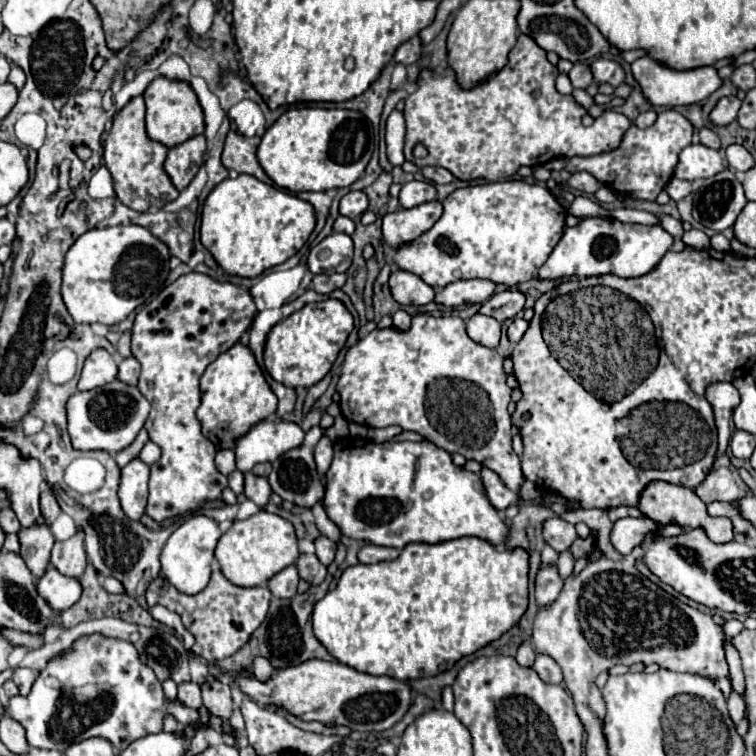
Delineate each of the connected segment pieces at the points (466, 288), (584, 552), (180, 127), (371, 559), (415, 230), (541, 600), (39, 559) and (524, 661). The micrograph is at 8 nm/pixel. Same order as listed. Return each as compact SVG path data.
M458 280L436 292L434 302L446 308L458 308L464 304L482 304L494 294L494 284L490 280Z
M592 530L586 538L576 538L568 552L574 556L574 560L586 558L588 562L594 562L594 560L598 560L598 556L602 556L602 550L594 546L596 540L598 540L598 532Z
M158 76L144 92L146 102L146 134L150 140L164 144L166 148L174 148L198 134L204 132L204 114L198 104L196 94L186 82L168 80Z
M366 544L358 552L358 560L362 564L376 564L376 562L382 562L382 560L394 560L398 554L400 554L400 550L396 550L396 548L384 548L384 546Z
M438 200L420 204L418 208L400 208L398 212L384 216L384 240L390 246L398 248L430 230L440 216L442 204Z
M556 566L542 568L536 576L536 602L540 608L546 608L546 604L552 604L558 598L558 592L562 592L562 578L558 576Z
M30 526L30 528L22 528L18 532L20 536L20 556L24 558L26 566L30 568L30 572L34 574L34 578L38 580L38 576L42 576L42 572L46 572L46 568L50 566L50 552L54 546L54 536L50 532L48 526Z
M522 644L520 650L518 650L518 654L516 654L516 662L518 662L522 668L532 668L534 660L536 660L536 654L534 654L532 646L530 646L530 644Z

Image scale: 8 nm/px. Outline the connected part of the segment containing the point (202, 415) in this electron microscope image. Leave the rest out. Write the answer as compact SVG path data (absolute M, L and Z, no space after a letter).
M236 344L206 368L202 376L202 402L196 410L196 418L202 424L202 434L216 446L216 450L232 450L236 440L252 426L272 418L276 406L278 400L266 384L250 348Z

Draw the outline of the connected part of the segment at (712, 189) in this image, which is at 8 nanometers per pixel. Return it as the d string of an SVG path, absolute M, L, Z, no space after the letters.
M724 170L718 172L718 176L704 178L696 184L692 216L702 226L722 232L736 222L746 202L744 188L734 172Z

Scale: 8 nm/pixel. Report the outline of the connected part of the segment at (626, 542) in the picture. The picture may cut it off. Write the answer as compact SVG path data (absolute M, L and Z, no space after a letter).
M640 516L640 518L620 518L612 526L610 542L612 542L612 546L620 554L630 554L632 548L638 546L658 526L662 526L662 524L650 520L648 516Z

